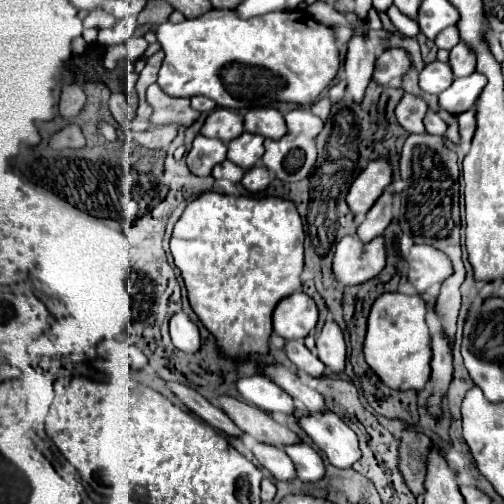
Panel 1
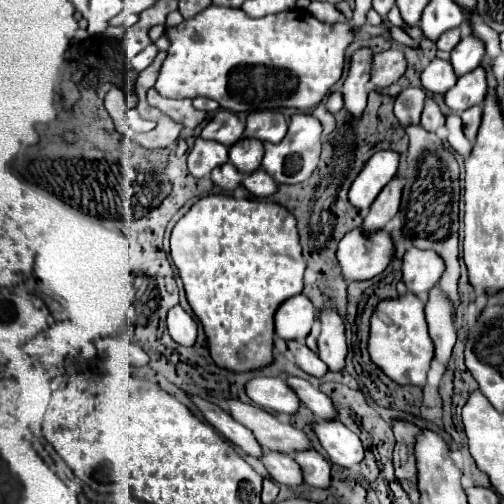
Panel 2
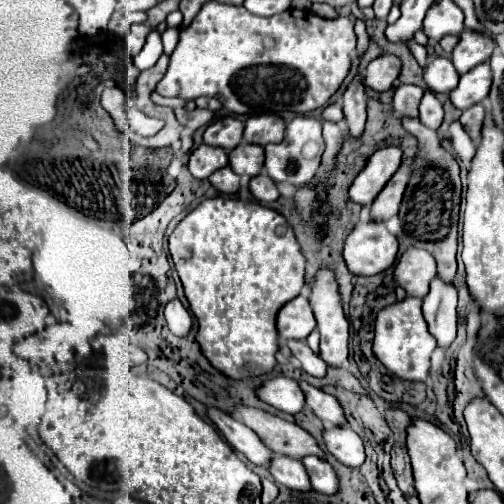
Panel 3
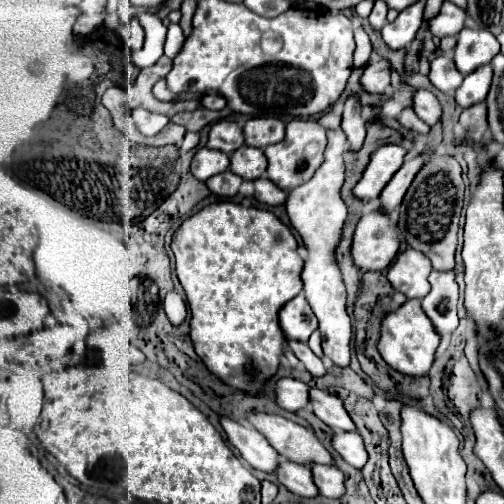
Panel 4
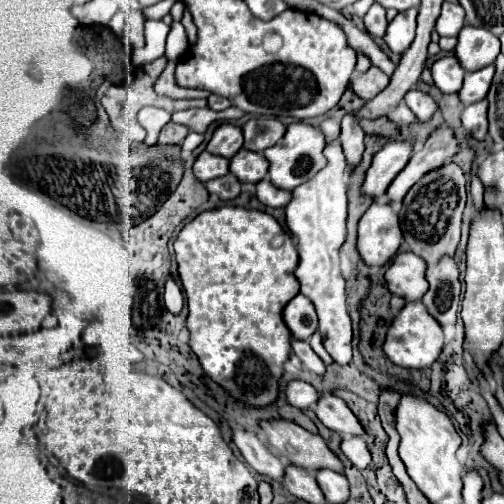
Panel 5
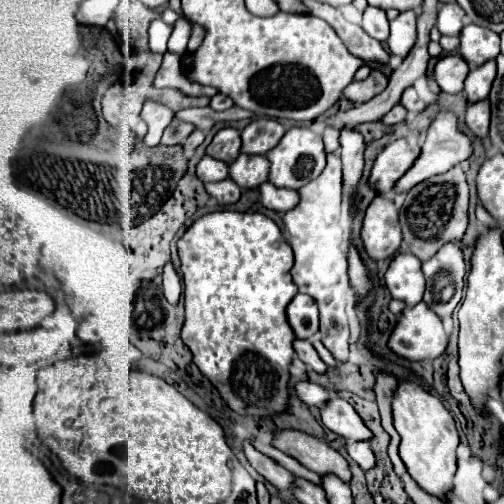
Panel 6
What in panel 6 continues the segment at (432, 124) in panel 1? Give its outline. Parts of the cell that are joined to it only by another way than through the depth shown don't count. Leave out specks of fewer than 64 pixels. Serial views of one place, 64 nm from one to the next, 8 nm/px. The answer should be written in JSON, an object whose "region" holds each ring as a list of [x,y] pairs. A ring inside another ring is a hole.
{"region":[[[414,86],[406,88],[400,96],[400,104],[408,110],[408,112],[422,112],[426,108],[426,102],[418,96],[418,92],[414,90]]]}

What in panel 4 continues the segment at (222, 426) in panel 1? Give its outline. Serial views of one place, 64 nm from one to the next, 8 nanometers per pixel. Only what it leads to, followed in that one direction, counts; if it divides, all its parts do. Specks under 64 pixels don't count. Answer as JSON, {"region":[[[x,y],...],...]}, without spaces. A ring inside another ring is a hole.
{"region":[[[220,418],[220,424],[224,426],[232,446],[236,446],[240,456],[254,470],[276,474],[276,468],[280,464],[280,456],[258,430],[254,430],[250,426],[242,426],[230,418]]]}

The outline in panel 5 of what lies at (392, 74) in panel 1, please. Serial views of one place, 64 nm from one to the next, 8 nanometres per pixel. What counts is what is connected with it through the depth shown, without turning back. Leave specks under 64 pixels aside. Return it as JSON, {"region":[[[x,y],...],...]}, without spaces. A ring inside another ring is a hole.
{"region":[[[370,66],[370,70],[362,76],[354,76],[350,80],[350,88],[352,92],[362,98],[362,100],[372,100],[378,92],[382,92],[386,86],[388,86],[388,76],[376,68],[376,66]]]}

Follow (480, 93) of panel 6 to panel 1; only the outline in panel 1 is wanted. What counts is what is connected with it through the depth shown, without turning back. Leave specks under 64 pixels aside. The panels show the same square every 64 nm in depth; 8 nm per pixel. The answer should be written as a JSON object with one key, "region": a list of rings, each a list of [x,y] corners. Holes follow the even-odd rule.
{"region":[[[474,72],[464,78],[456,78],[454,84],[440,94],[440,108],[458,116],[476,106],[480,92],[486,86],[486,76]]]}

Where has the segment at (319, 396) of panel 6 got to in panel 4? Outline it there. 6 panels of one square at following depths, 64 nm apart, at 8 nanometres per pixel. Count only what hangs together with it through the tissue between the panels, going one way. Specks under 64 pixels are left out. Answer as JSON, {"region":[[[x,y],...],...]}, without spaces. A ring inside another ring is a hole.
{"region":[[[282,378],[276,384],[276,400],[278,400],[278,404],[284,410],[298,412],[298,410],[302,410],[310,402],[308,390],[310,390],[310,386],[304,384],[304,382],[300,382],[300,380]]]}

